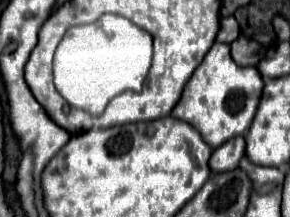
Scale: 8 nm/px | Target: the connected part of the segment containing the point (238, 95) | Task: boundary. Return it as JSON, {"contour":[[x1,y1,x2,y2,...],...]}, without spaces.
{"contour":[[214,43,214,47,210,47,204,61,198,65,194,75,186,83,182,97,170,115,174,119,194,125,194,129,198,129,202,139,212,149,218,149,228,139,244,135,250,129,254,111,262,95,262,87,264,81,258,75,256,67,236,65,230,57,230,45]]}

